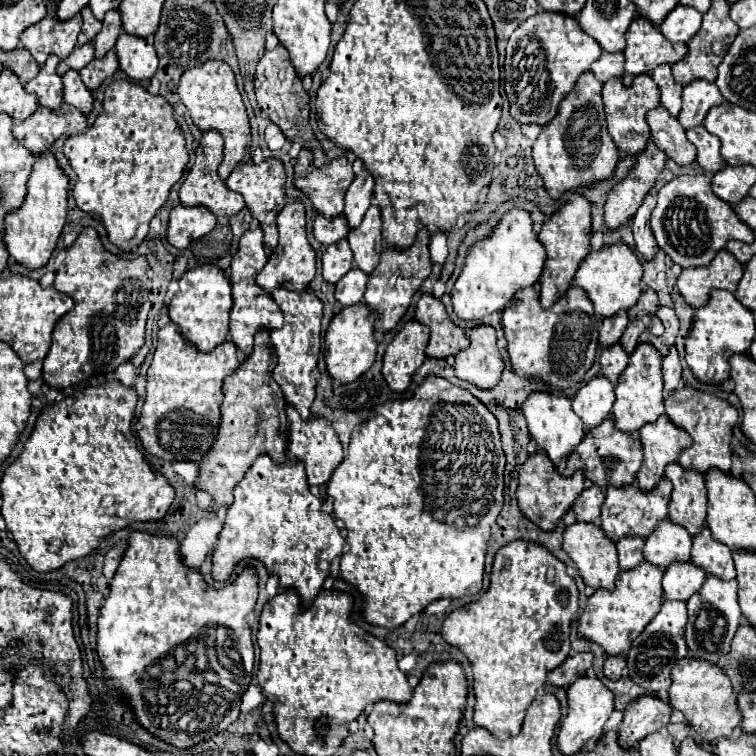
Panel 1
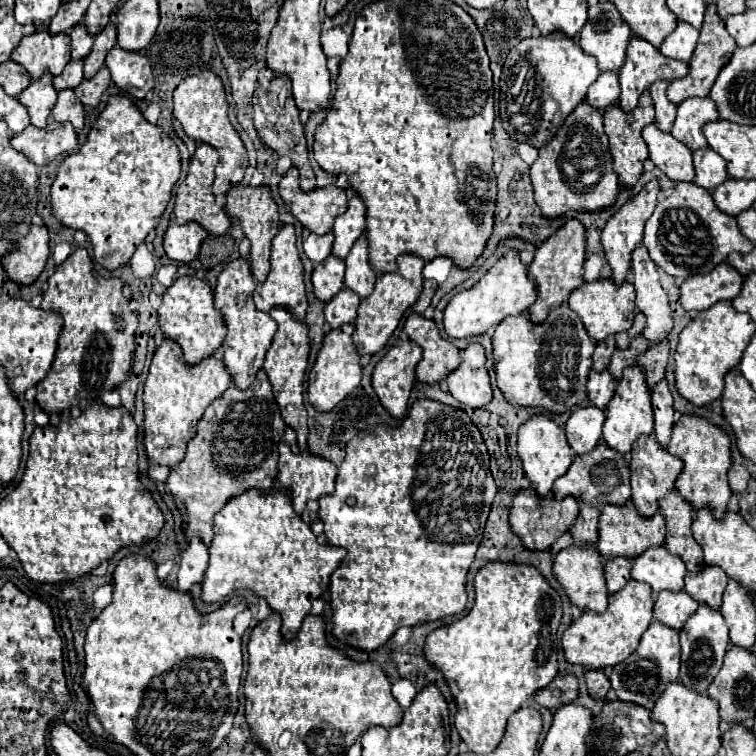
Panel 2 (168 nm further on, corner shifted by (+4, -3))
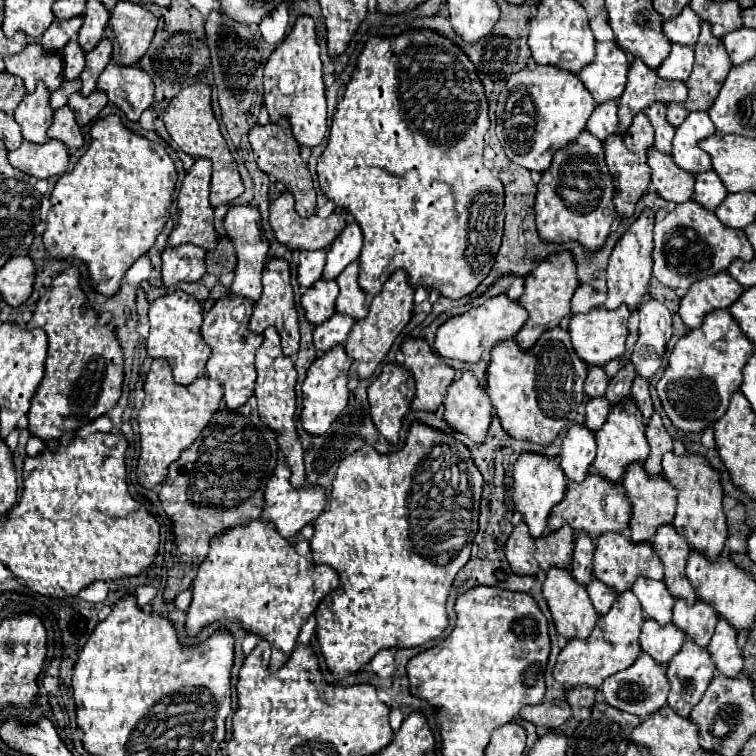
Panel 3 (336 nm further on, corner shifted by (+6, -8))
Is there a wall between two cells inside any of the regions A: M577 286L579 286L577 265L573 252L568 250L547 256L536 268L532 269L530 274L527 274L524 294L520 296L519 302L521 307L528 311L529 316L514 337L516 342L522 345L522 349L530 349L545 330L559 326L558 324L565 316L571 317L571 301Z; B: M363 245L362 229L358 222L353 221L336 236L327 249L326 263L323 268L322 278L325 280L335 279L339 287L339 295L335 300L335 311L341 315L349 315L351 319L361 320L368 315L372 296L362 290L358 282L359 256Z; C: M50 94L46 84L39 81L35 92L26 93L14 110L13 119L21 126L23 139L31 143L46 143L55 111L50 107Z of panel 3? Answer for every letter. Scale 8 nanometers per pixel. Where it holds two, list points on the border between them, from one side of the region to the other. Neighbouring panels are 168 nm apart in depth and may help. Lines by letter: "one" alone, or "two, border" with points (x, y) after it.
A: one
B: two, border (358, 261), (349, 263), (334, 278)
C: one

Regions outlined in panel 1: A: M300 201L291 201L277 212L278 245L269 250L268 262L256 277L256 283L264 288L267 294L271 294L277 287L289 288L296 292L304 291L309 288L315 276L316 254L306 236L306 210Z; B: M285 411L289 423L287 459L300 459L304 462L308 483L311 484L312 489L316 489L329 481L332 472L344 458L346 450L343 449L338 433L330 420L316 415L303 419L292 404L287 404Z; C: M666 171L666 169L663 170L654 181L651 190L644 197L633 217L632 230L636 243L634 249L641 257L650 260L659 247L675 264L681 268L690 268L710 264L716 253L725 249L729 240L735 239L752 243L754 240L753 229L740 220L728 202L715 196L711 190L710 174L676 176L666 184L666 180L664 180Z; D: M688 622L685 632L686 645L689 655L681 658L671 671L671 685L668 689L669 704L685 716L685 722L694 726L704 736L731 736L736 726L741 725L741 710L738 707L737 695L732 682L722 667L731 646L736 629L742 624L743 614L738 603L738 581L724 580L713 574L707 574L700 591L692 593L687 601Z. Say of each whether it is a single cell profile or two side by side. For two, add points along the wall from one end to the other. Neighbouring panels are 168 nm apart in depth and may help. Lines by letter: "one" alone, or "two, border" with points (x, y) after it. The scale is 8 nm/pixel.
A: one
B: one
C: two, border (666, 184), (656, 193), (656, 203), (651, 209), (649, 218), (650, 229), (657, 246)
D: two, border (688, 656), (703, 657), (721, 664)

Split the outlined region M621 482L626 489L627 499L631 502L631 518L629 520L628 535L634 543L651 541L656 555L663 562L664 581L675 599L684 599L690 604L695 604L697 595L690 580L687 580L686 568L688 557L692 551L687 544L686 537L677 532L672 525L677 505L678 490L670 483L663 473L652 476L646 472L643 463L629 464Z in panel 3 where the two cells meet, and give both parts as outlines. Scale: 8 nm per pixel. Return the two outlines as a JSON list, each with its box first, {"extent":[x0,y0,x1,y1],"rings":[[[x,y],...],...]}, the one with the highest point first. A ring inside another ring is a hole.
[{"extent":[621,463,678,543],"rings":[[[643,463],[629,464],[621,482],[626,489],[627,499],[631,502],[631,518],[628,535],[634,543],[651,541],[662,524],[671,524],[675,516],[678,490],[663,473],[652,476],[646,472]]]},{"extent":[651,524,697,604],"rings":[[[662,524],[651,538],[656,555],[663,562],[664,581],[675,599],[684,599],[695,604],[697,595],[690,580],[687,580],[686,568],[692,551],[686,537],[674,529],[674,525]]]}]

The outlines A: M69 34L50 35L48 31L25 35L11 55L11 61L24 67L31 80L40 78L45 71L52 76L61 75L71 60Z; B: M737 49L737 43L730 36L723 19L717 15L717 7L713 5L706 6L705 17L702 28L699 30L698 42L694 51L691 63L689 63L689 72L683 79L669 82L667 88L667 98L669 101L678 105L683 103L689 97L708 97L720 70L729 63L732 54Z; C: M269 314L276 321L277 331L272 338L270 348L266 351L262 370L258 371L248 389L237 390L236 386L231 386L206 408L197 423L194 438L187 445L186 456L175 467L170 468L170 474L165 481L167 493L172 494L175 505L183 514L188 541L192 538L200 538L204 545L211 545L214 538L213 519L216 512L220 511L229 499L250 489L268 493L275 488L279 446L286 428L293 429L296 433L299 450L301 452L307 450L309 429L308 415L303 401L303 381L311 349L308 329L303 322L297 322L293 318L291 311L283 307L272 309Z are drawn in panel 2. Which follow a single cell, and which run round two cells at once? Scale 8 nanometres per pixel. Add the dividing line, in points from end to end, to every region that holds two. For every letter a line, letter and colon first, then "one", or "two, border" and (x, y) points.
A: one
B: one
C: two, border (262, 369), (269, 381), (279, 415), (287, 427)

